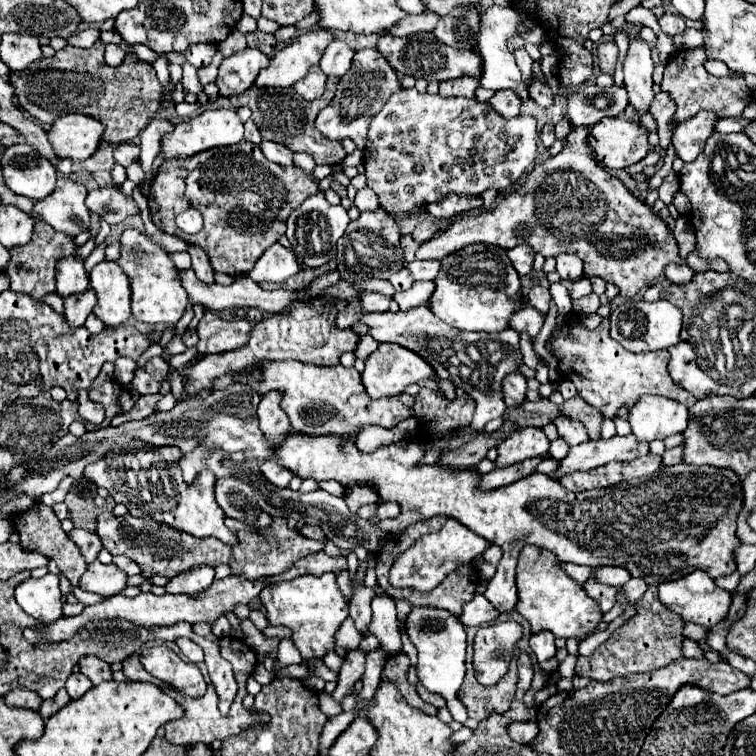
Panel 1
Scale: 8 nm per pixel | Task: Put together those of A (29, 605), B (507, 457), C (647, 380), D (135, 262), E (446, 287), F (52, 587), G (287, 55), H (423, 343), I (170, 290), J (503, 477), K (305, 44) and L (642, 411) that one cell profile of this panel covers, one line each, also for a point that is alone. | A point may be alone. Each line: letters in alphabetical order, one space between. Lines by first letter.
A F
B
C
D I
E
G K
H
J
L

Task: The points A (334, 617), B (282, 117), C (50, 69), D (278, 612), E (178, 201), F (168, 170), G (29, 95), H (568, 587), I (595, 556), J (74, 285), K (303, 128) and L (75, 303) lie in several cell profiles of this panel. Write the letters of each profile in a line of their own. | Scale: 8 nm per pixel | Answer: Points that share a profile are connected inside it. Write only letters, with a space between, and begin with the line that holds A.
A D
B K
C G
E F
H
I
J
L

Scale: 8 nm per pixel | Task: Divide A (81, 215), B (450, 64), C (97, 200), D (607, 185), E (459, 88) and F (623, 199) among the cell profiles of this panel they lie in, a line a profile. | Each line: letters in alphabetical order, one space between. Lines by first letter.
A
B
C
D F
E

